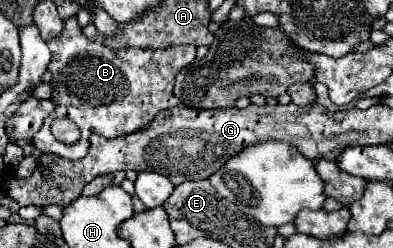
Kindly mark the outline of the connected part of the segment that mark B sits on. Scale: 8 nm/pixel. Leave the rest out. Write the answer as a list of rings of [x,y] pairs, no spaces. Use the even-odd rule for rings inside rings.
[[[76,17],[64,21],[62,35],[48,41],[48,47],[52,51],[52,61],[48,65],[54,83],[52,101],[56,101],[58,109],[44,121],[42,129],[36,133],[36,137],[32,137],[32,143],[44,153],[56,153],[66,159],[82,159],[88,151],[88,139],[92,133],[108,139],[128,135],[146,127],[158,111],[178,105],[180,101],[172,95],[174,77],[196,57],[194,45],[156,51],[138,47],[110,49],[102,43],[86,39]],[[62,117],[74,121],[82,133],[74,145],[58,141],[50,131],[52,121]]]

